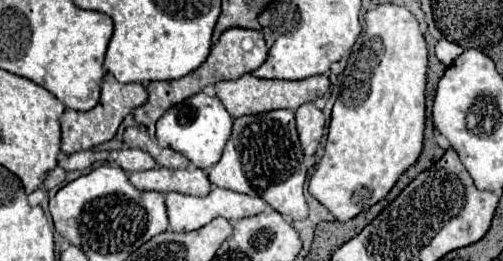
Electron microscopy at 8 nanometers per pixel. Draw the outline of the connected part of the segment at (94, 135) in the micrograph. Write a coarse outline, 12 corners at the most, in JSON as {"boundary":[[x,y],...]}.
{"boundary":[[104,76],[88,112],[60,118],[61,151],[74,154],[116,136],[148,100],[142,84]]}

